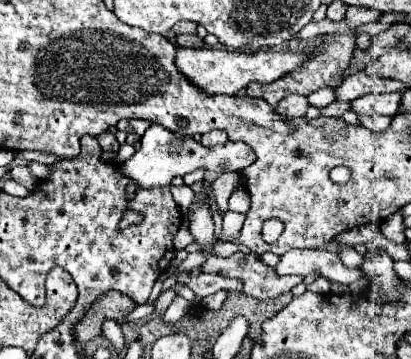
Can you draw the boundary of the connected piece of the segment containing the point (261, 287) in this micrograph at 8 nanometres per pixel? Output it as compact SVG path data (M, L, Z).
M233 253L227 259L211 257L203 265L203 271L243 279L245 293L257 299L273 299L285 291L291 291L297 283L301 283L301 279L295 275L289 275L289 277L273 275L273 267L263 265L253 253L247 253L247 255Z

